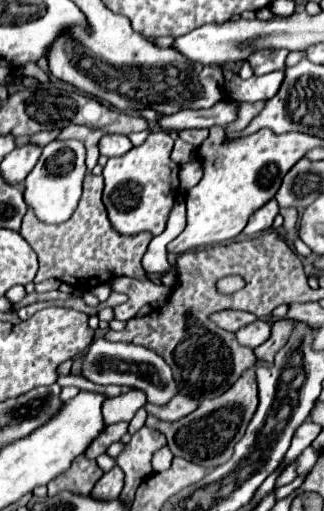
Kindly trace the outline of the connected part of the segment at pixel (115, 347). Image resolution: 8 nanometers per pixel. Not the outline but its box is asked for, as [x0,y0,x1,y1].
[81,338,177,406]

